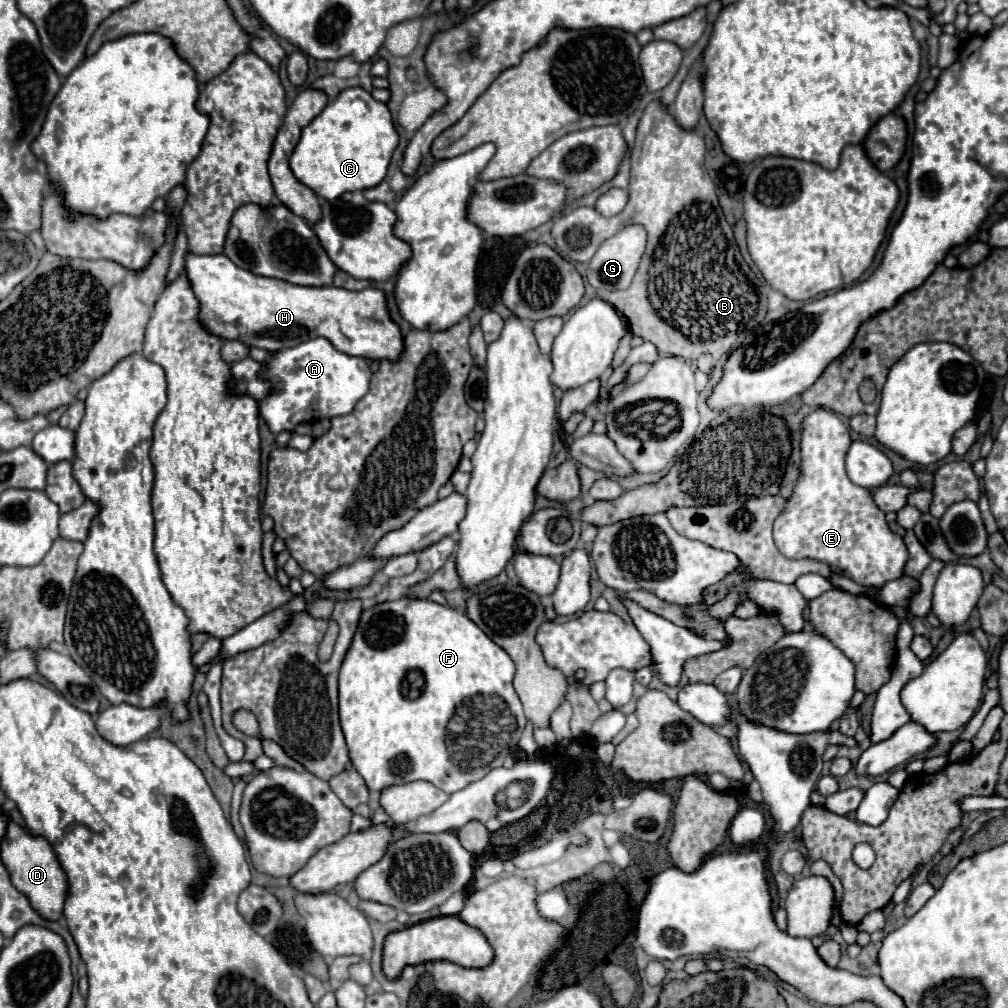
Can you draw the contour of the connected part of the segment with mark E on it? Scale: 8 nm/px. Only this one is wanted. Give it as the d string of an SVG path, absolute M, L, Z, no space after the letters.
M819 408L811 412L803 422L803 442L801 442L801 478L787 502L787 510L775 520L773 538L777 548L787 558L817 558L827 562L831 568L845 572L847 578L865 586L883 586L887 580L903 576L903 566L907 560L907 548L903 538L893 534L885 522L885 514L875 506L873 496L867 488L855 486L845 472L845 454L851 446L847 426L829 410Z

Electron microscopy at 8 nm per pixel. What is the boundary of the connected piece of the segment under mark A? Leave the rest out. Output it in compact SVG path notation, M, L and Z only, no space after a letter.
M325 338L307 340L293 348L279 350L269 362L265 362L265 366L265 376L273 382L275 392L259 402L259 412L273 434L279 434L281 430L293 430L303 420L315 422L317 418L349 414L357 400L369 390L371 370L367 360L335 350Z

